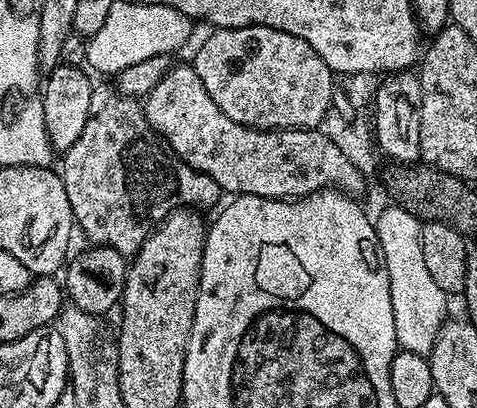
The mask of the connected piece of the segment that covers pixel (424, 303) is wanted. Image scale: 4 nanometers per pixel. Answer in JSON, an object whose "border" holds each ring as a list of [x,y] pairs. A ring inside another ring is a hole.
{"border":[[[391,204],[388,207],[388,210],[380,212],[379,218],[377,214],[374,223],[377,240],[379,241],[379,251],[383,254],[383,262],[389,272],[389,292],[391,293],[390,300],[393,301],[396,345],[400,349],[411,351],[414,354],[427,356],[430,355],[441,326],[447,320],[447,302],[449,302],[449,298],[441,288],[437,288],[437,283],[433,281],[433,276],[425,265],[425,252],[421,252],[421,232],[423,228],[420,219],[414,218],[412,214],[405,212],[405,208],[400,206]]]}

